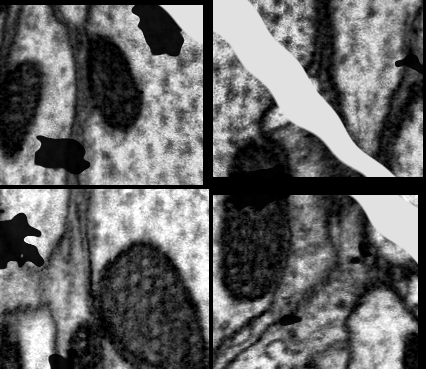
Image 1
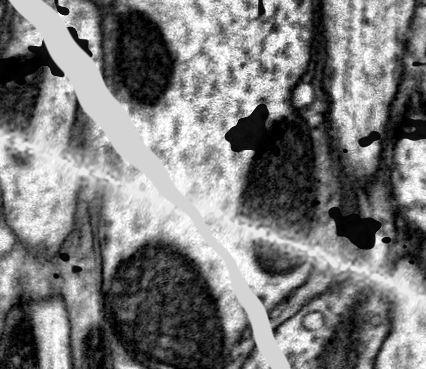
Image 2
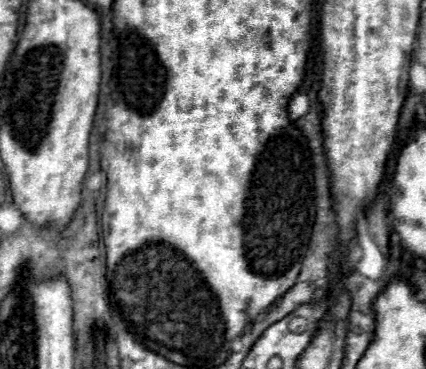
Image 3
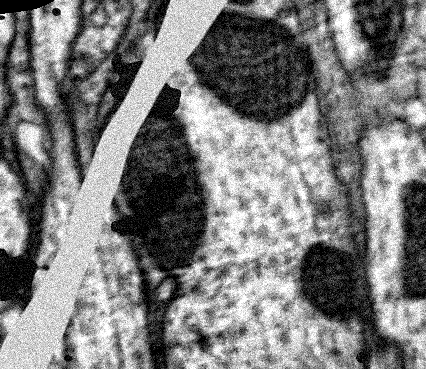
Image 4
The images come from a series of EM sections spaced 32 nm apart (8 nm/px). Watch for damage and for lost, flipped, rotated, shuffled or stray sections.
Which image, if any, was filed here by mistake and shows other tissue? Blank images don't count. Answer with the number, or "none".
none

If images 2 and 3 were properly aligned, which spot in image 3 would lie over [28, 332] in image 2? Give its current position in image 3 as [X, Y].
[27, 322]

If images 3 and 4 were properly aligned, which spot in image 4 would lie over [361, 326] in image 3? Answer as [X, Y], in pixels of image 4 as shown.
[22, 73]

